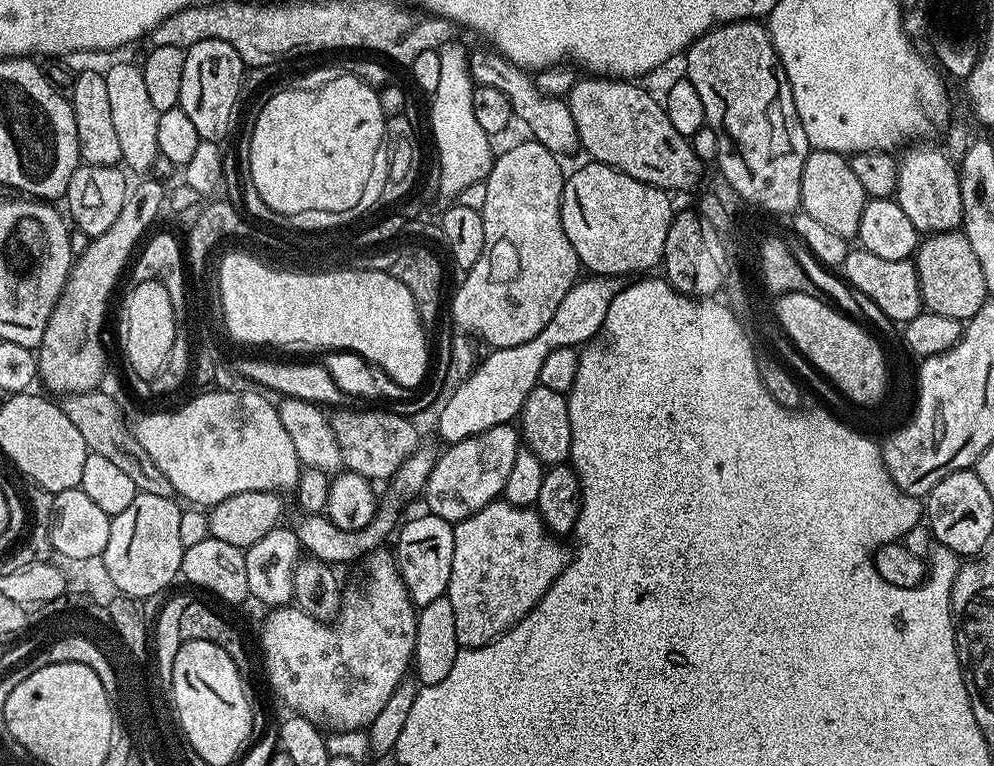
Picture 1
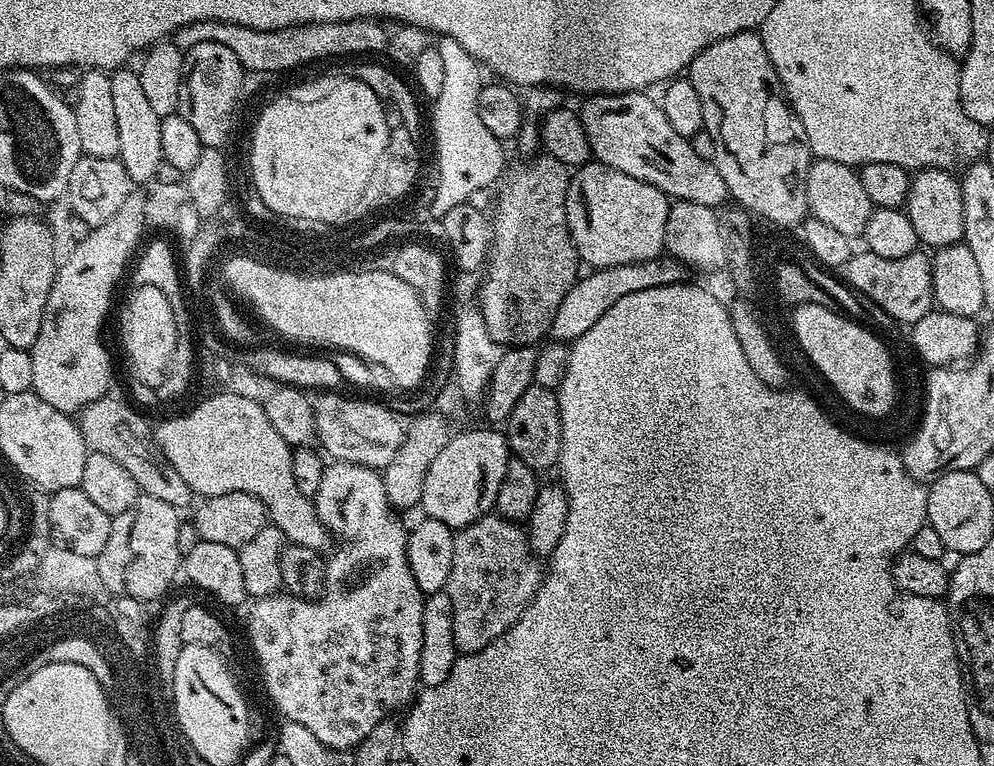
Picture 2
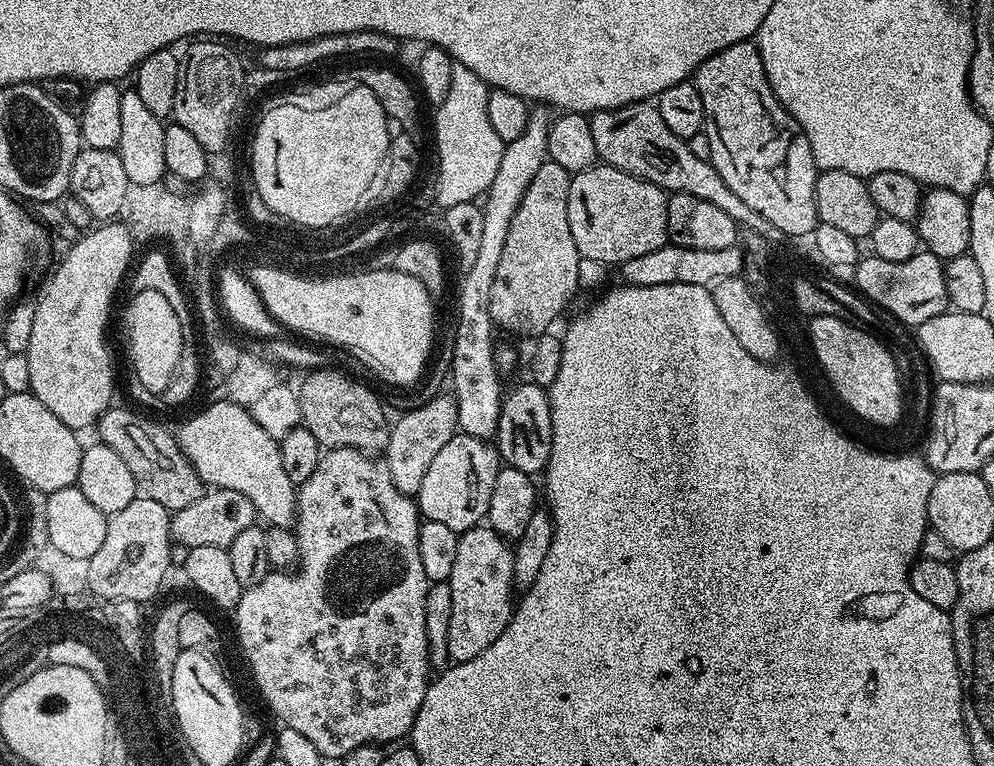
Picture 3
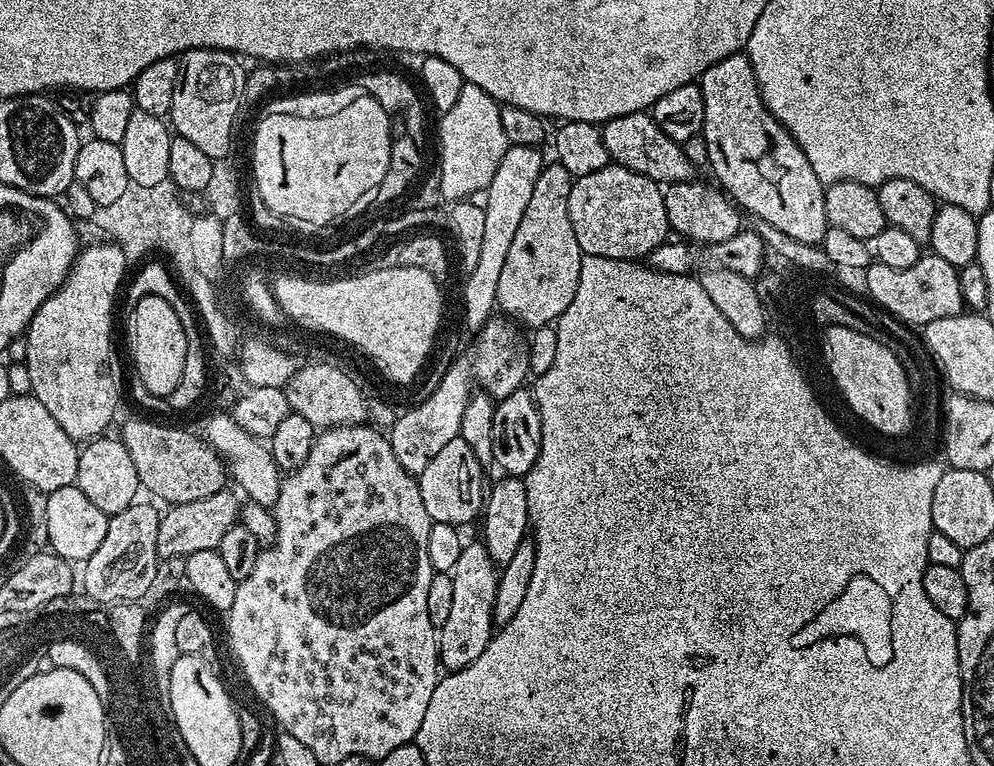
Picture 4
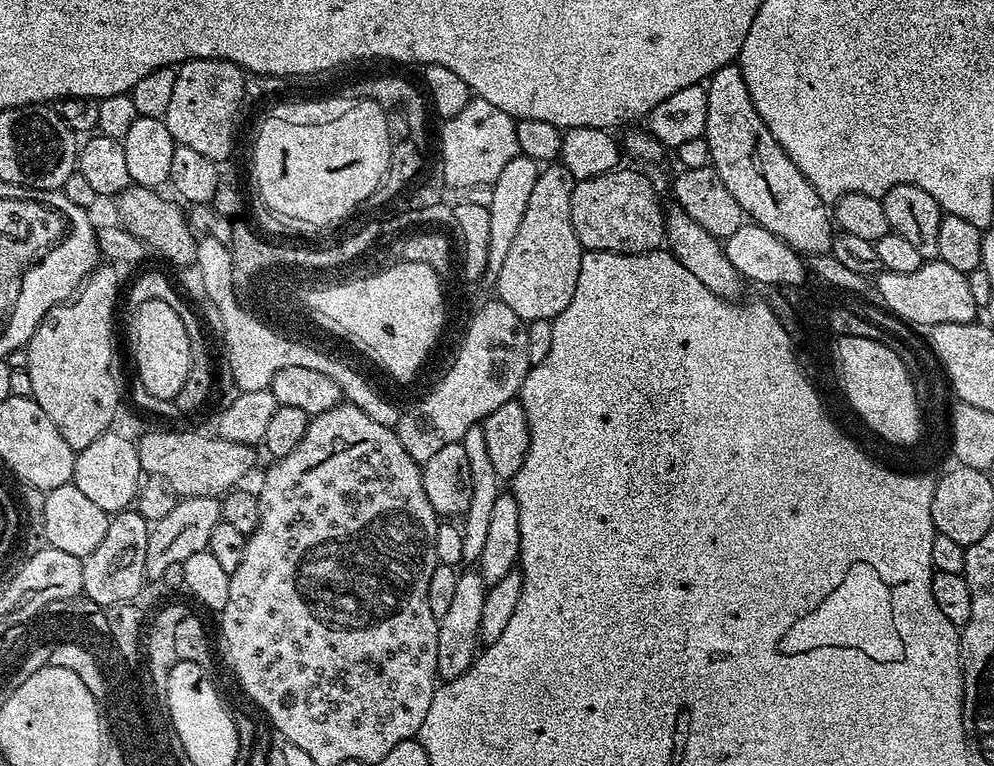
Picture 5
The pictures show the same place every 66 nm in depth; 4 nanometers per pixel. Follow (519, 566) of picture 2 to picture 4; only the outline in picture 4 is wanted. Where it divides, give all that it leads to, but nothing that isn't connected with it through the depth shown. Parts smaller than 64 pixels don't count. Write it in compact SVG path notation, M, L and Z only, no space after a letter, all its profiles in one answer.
M468 542L465 543L458 562L454 562L454 570L450 575L454 582L450 614L438 630L440 666L445 673L457 672L470 666L470 662L474 662L474 658L478 658L478 654L482 654L482 650L486 650L486 646L492 640L494 594L498 590L498 565L488 557L483 543Z

